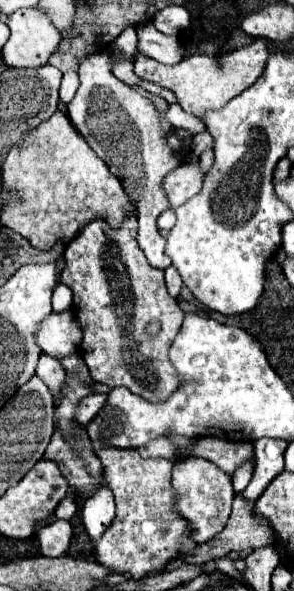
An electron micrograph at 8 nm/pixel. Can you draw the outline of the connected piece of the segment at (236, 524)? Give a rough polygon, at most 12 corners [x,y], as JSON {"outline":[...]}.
{"outline":[[243,495],[213,541],[199,543],[183,563],[205,565],[231,551],[273,545],[267,521],[253,515]]}

